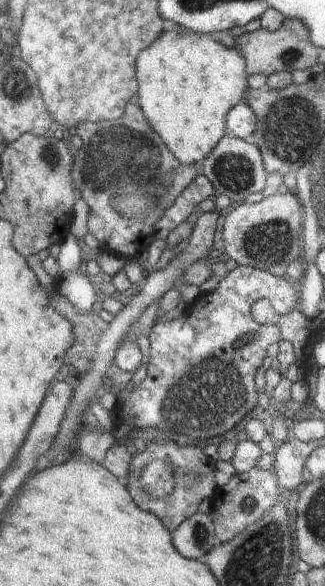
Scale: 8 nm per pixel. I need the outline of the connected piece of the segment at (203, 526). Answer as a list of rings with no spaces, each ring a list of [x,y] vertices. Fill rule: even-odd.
[[[196,513],[176,527],[174,547],[180,555],[190,559],[200,559],[217,543],[215,525],[209,514]]]

